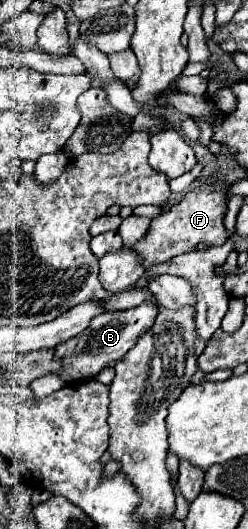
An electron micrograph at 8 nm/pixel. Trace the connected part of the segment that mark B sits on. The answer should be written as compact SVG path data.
M143 301L141 305L137 305L133 309L103 313L101 317L97 317L97 321L93 321L93 325L89 325L89 329L83 335L77 335L77 337L69 339L69 343L61 343L55 347L57 357L65 365L61 379L65 379L67 383L75 383L89 375L97 375L107 363L121 359L129 349L135 347L137 339L151 329L157 313L159 313L159 307L155 303Z

